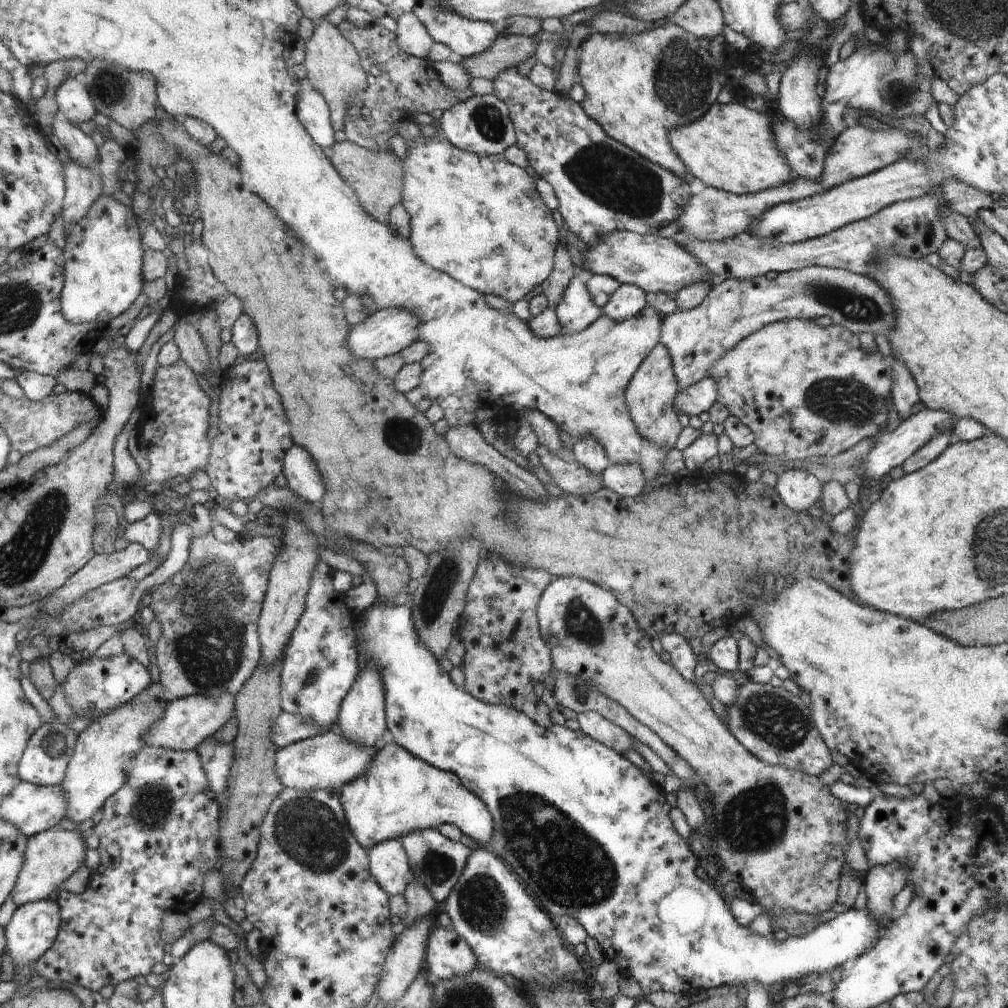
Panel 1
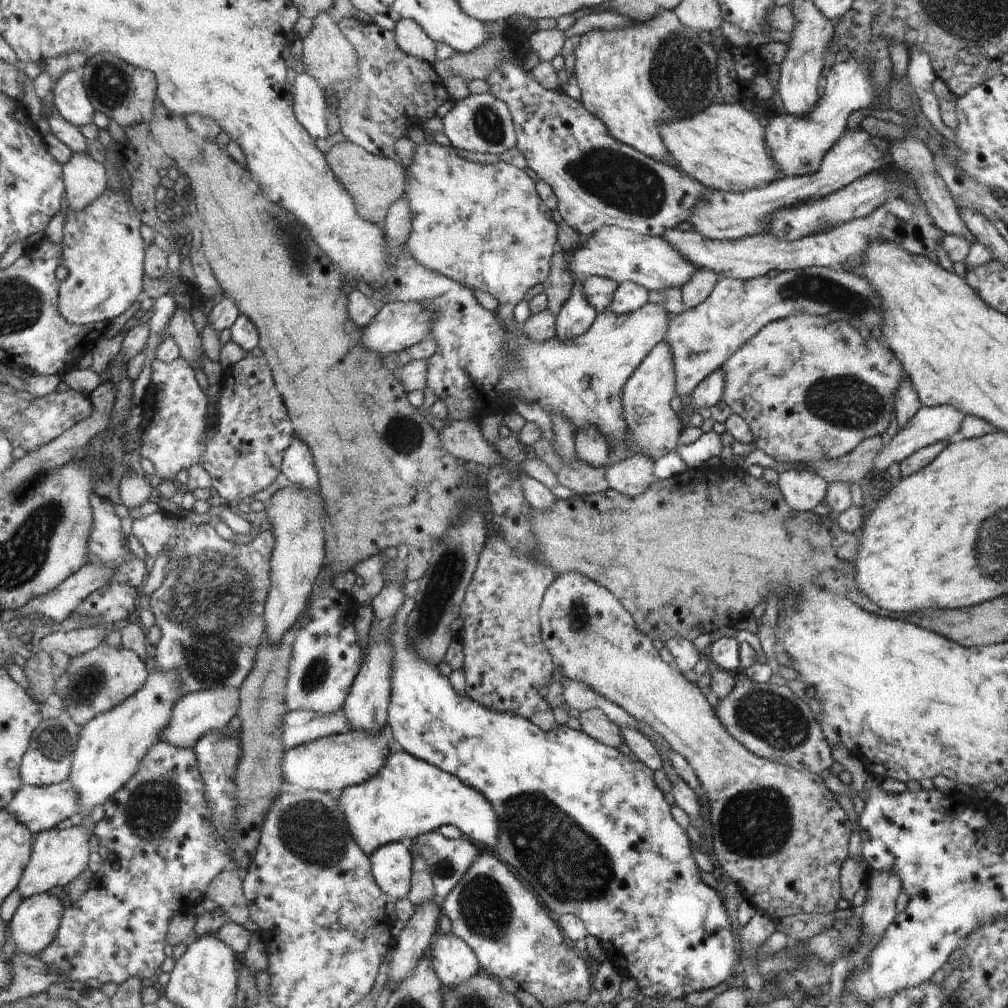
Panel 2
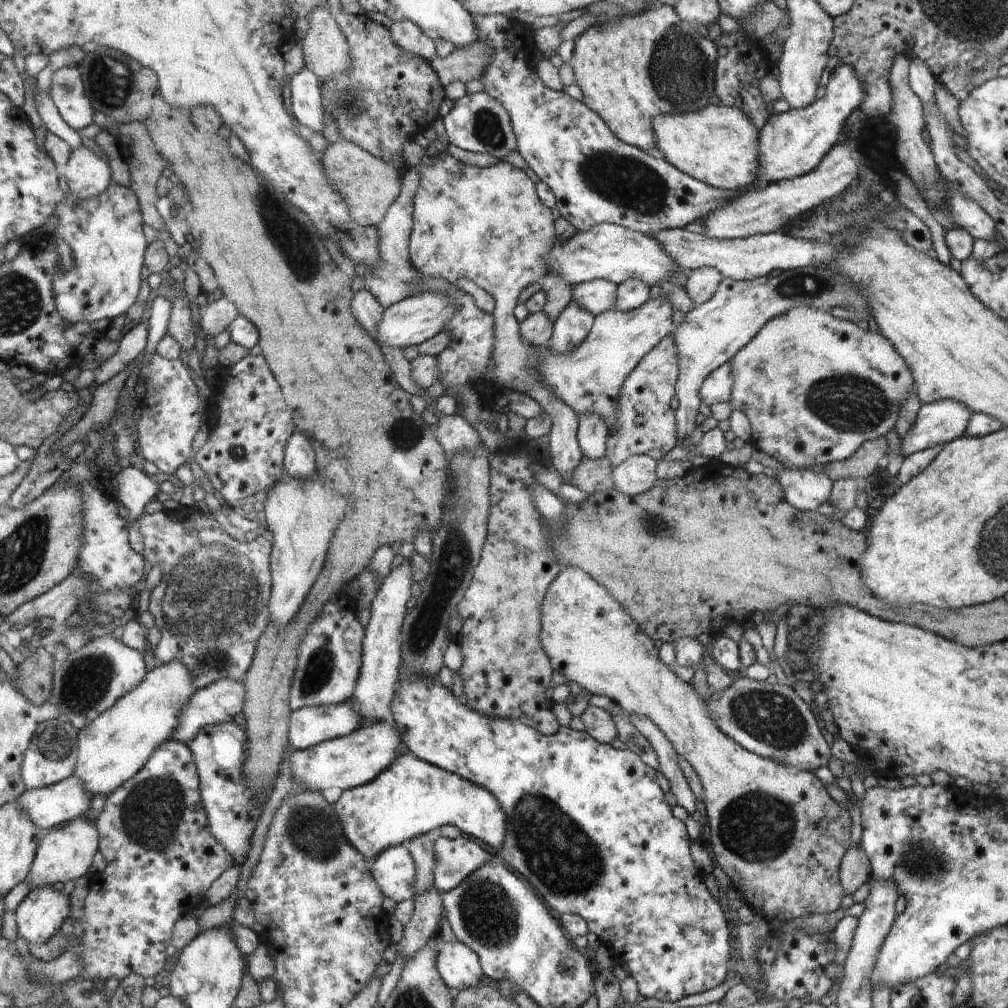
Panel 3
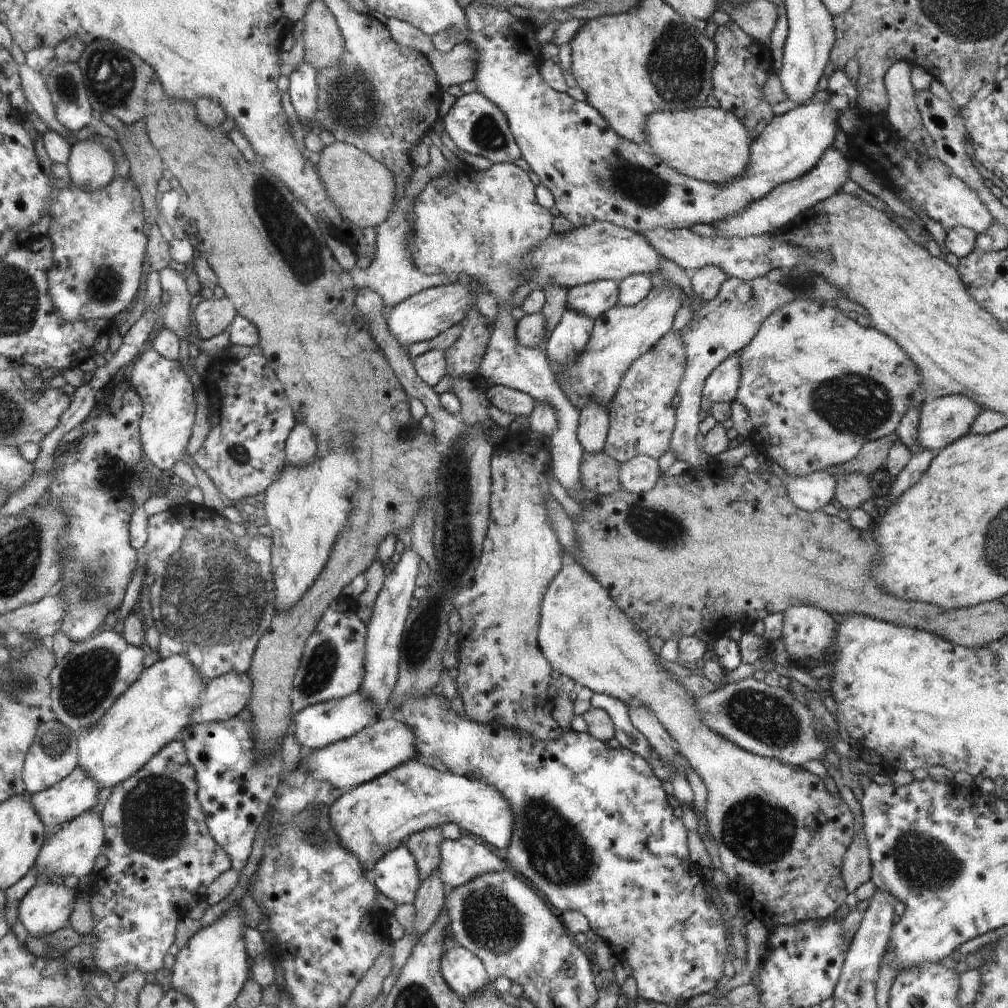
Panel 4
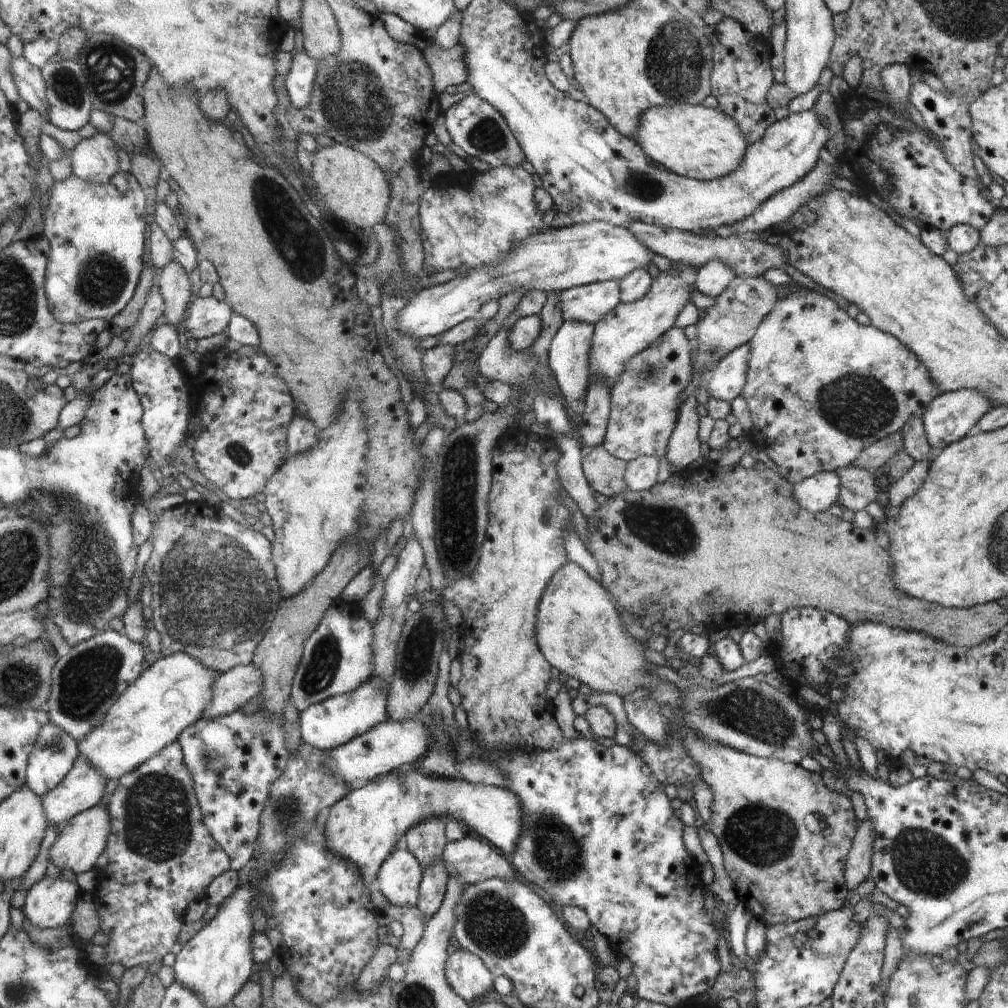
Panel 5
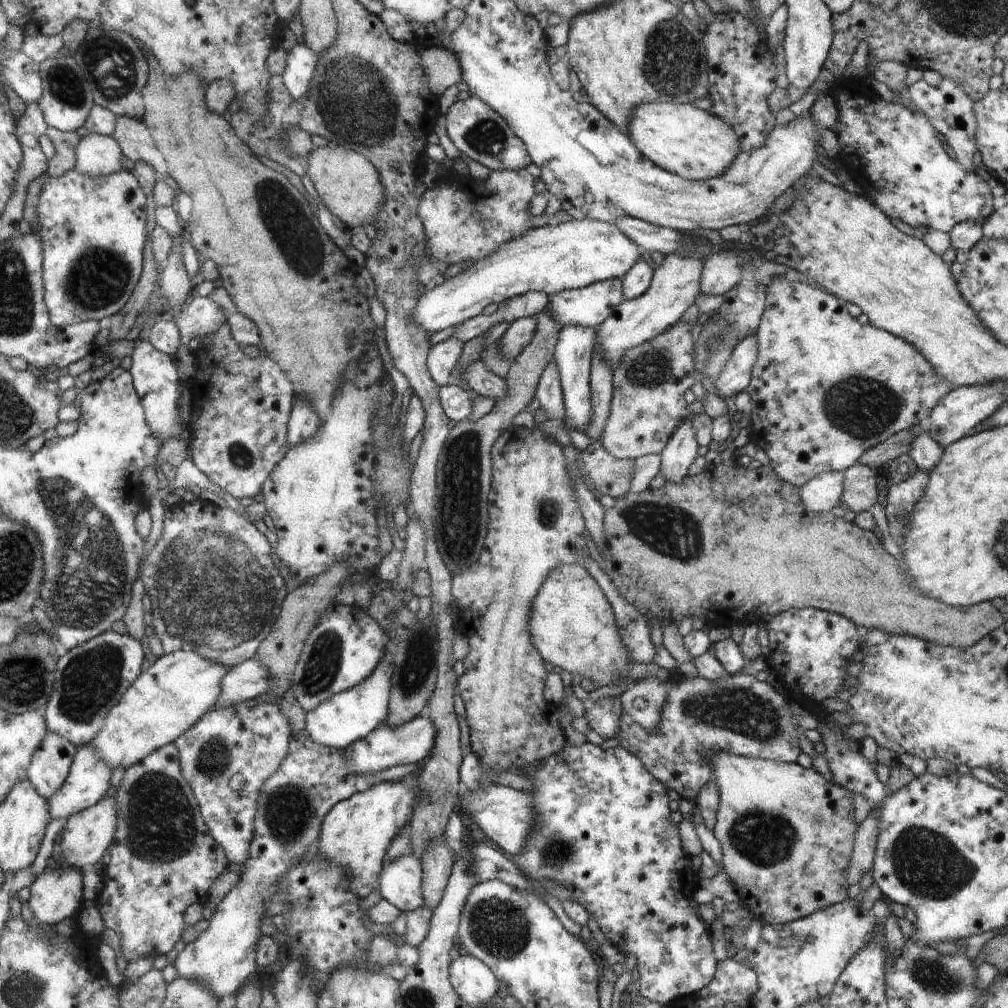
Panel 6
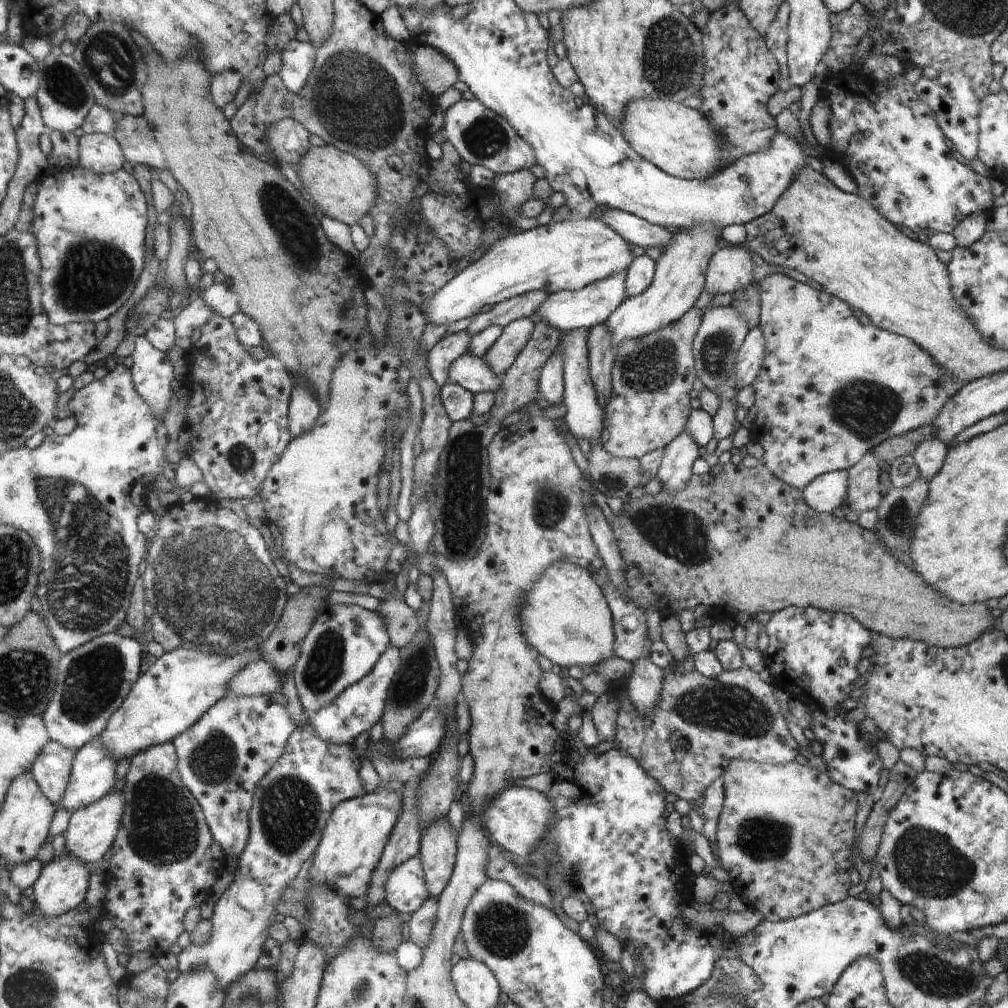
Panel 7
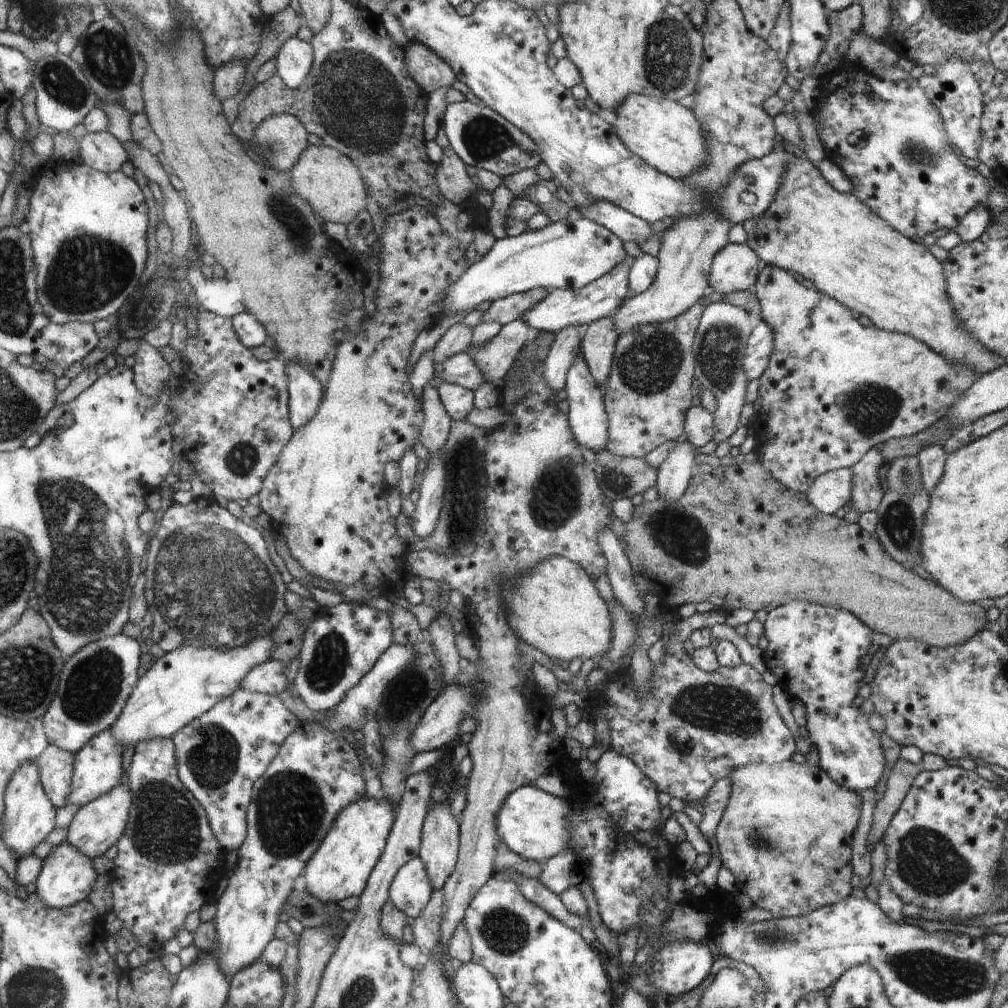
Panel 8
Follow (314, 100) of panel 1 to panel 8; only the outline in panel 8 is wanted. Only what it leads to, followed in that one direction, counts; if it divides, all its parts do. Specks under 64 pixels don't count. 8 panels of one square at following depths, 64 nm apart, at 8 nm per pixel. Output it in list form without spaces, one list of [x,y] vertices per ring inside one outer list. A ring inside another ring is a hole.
[[[297,34],[287,38],[275,56],[276,74],[283,79],[286,88],[297,89],[305,78],[309,75],[310,69],[314,62],[313,46],[302,40]]]

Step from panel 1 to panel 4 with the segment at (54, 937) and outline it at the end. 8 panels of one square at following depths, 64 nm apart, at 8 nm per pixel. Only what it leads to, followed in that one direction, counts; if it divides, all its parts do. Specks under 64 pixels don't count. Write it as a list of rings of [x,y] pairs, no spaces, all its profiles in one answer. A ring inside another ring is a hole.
[[[40,881],[23,898],[19,916],[33,936],[44,936],[70,925],[76,908],[77,889],[66,884]]]

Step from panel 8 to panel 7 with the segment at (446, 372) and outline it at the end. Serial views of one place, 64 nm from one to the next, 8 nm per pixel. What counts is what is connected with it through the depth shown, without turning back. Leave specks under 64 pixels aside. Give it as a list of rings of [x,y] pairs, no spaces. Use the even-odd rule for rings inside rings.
[[[465,353],[450,367],[451,383],[458,383],[473,396],[480,392],[496,394],[502,388],[502,377],[498,377],[483,359]]]

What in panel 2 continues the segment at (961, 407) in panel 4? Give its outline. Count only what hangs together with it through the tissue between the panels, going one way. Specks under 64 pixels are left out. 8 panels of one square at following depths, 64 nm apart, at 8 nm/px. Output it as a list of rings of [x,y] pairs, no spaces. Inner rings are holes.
[[[934,406],[923,407],[919,413],[900,427],[893,438],[886,439],[880,452],[874,458],[874,469],[880,472],[886,471],[892,464],[902,463],[906,461],[913,453],[924,449],[926,446],[934,444],[934,442],[943,442],[948,438],[953,438],[962,429],[962,423],[966,416],[956,410],[954,406]]]

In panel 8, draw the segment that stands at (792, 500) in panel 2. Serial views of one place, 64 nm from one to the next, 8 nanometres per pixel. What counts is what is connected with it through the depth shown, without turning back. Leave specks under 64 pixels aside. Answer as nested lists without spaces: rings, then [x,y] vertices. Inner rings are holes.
[[[844,468],[824,473],[807,490],[811,503],[827,515],[848,504],[854,490],[854,471]]]

